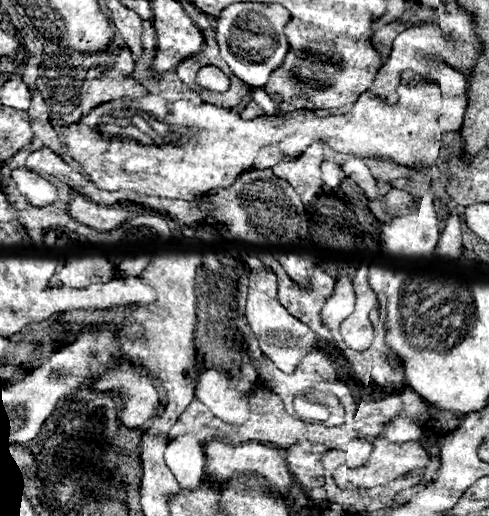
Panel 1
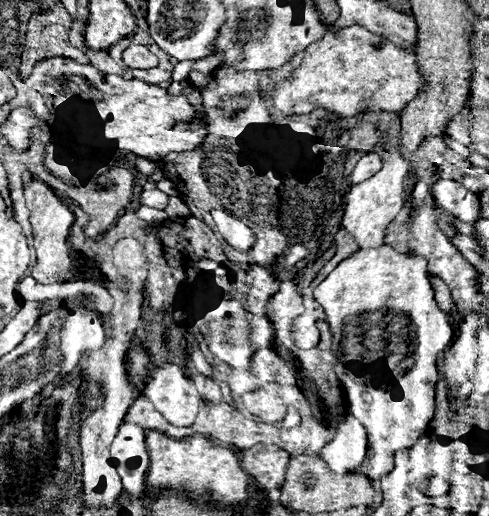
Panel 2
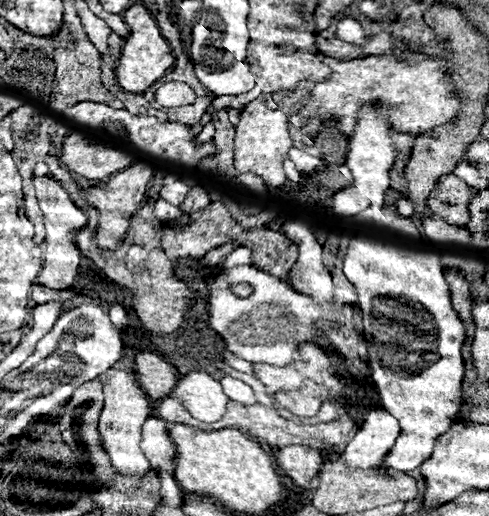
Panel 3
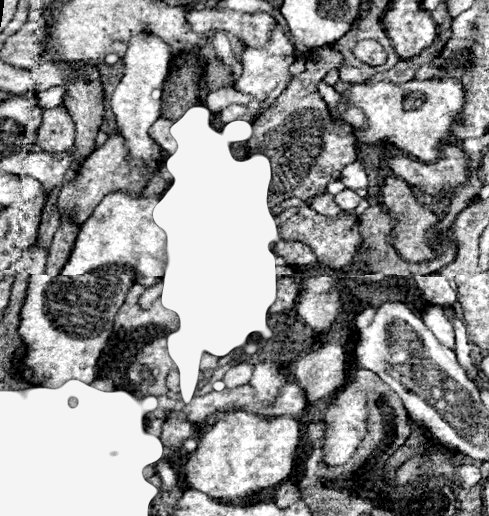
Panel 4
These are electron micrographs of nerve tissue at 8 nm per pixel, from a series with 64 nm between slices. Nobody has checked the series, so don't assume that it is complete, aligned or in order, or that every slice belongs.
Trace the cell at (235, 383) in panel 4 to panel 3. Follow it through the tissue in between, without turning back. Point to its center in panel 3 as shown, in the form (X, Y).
(238, 391)

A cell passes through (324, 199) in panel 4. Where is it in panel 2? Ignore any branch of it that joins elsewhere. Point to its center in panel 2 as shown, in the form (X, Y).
(177, 208)

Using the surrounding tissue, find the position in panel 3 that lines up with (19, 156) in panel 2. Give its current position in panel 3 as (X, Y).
(30, 156)

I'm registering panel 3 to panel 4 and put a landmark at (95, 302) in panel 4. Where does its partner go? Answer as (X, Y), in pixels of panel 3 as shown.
(391, 333)

